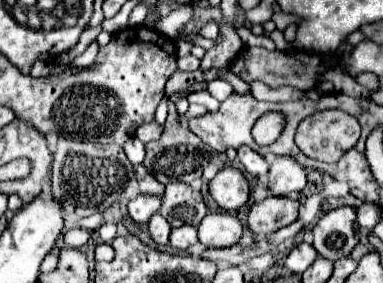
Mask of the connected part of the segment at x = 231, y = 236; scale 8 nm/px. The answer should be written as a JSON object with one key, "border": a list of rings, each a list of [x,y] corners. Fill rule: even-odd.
{"border":[[[213,212],[201,220],[197,232],[199,242],[207,248],[229,248],[239,242],[243,226],[229,212]]]}

